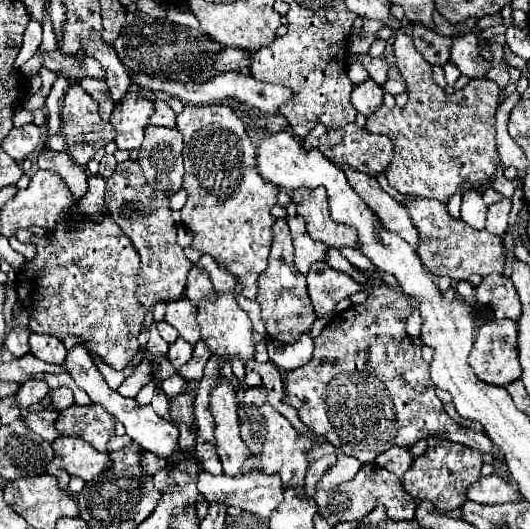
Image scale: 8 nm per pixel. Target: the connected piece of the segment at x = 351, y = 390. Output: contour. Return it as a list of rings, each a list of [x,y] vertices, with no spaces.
[[[379,285],[377,291],[373,291],[373,295],[367,297],[365,303],[361,303],[361,305],[351,305],[347,311],[337,313],[337,315],[333,317],[333,321],[327,323],[327,325],[323,327],[321,335],[315,339],[315,351],[313,351],[311,361],[305,363],[303,367],[297,367],[297,369],[285,373],[285,397],[283,397],[283,401],[285,401],[287,405],[291,405],[293,409],[297,409],[301,423],[303,423],[309,431],[313,431],[313,433],[325,437],[333,447],[341,449],[343,455],[355,457],[355,459],[361,461],[361,463],[371,463],[381,451],[387,451],[391,445],[409,447],[409,445],[413,445],[415,441],[425,439],[427,435],[435,435],[435,437],[441,437],[441,439],[447,439],[447,441],[455,441],[455,443],[461,443],[461,445],[465,445],[465,447],[477,449],[477,451],[481,453],[491,453],[494,445],[489,441],[487,435],[457,425],[457,423],[445,413],[443,403],[441,403],[439,397],[435,395],[435,385],[433,385],[433,381],[431,381],[431,377],[429,377],[429,365],[427,365],[427,363],[423,361],[423,357],[421,357],[421,347],[415,345],[413,339],[411,339],[411,337],[407,335],[407,331],[405,331],[405,319],[407,319],[409,313],[411,313],[411,305],[409,305],[407,297],[401,293],[401,289],[391,289],[391,287],[383,287],[383,285]]]

